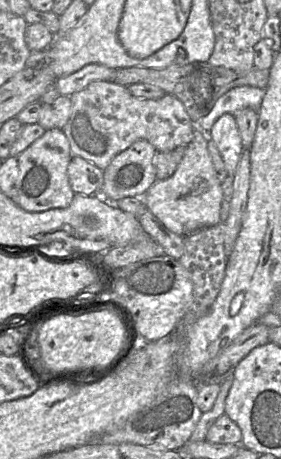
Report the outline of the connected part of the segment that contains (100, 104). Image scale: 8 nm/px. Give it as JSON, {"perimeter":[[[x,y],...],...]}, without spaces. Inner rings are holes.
{"perimeter":[[[93,81],[83,90],[72,94],[70,99],[71,115],[62,131],[69,141],[72,155],[86,159],[101,170],[106,169],[116,155],[138,140],[148,141],[157,152],[172,152],[181,145],[188,146],[193,139],[196,124],[189,117],[183,103],[173,95],[165,94],[156,100],[139,99],[129,92],[127,86]]]}

